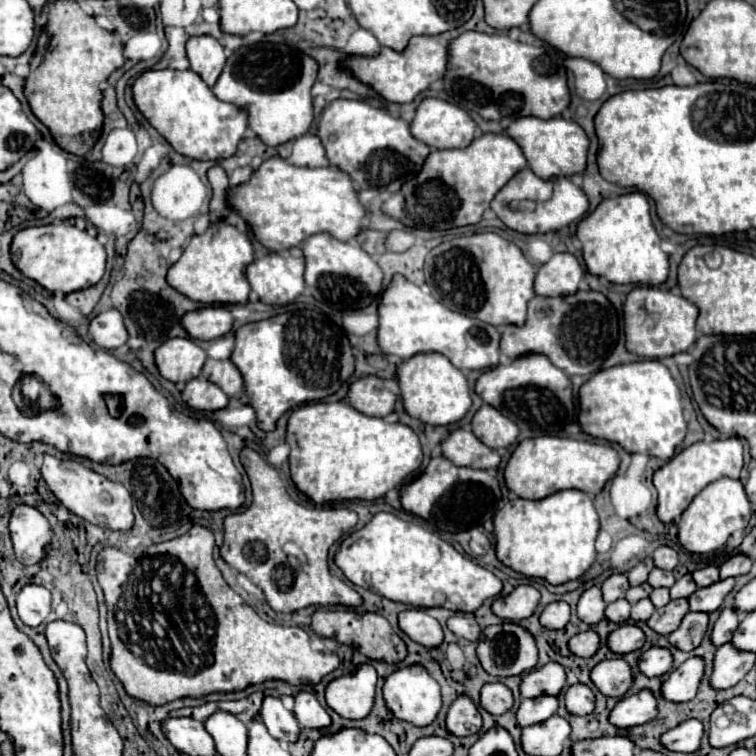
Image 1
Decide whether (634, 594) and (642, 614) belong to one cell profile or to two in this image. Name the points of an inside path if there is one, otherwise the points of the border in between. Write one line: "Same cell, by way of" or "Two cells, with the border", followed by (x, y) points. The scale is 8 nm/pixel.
Two cells, with the border (632, 604), (637, 603), (637, 601), (640, 601), (641, 599), (649, 598)

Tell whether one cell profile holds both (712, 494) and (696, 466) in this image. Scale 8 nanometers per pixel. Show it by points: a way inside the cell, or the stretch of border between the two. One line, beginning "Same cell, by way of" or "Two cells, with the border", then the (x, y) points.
Two cells, with the border (677, 524), (683, 511), (689, 507), (691, 501), (707, 485), (723, 477), (730, 477), (736, 480), (742, 479)

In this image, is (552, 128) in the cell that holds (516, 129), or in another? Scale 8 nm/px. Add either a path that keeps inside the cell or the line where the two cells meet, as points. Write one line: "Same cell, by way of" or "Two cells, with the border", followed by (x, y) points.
Same cell, by way of (534, 127)

